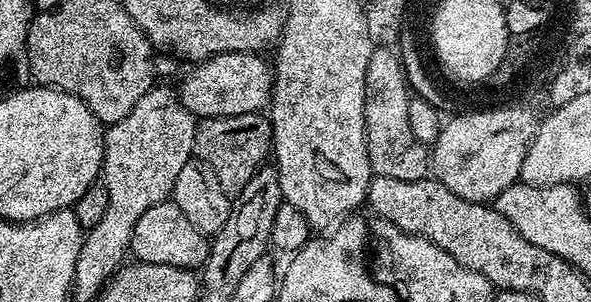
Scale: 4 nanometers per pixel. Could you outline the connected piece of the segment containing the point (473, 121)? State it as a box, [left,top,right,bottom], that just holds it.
[429,111,537,204]

